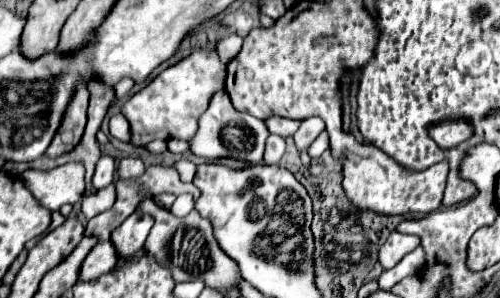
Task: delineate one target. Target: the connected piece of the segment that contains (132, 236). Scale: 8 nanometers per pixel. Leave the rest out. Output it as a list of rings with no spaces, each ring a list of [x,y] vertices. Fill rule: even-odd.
[[[135,211],[131,217],[127,217],[127,221],[123,221],[123,225],[115,229],[115,233],[111,233],[111,243],[115,245],[117,255],[121,259],[129,259],[135,253],[139,253],[151,227],[153,227],[151,215]]]

